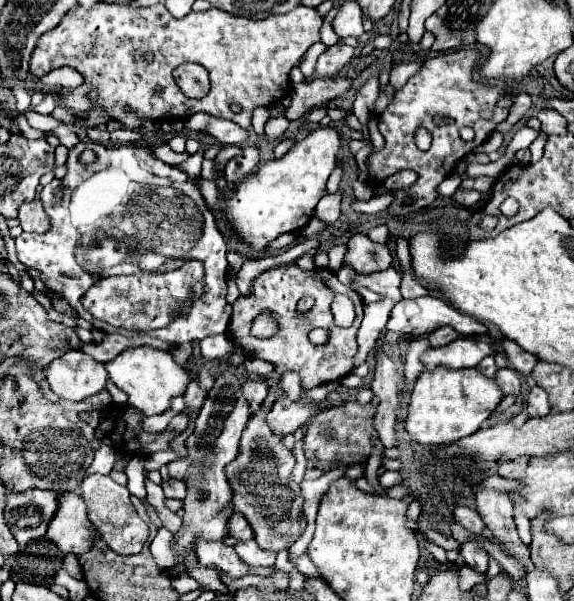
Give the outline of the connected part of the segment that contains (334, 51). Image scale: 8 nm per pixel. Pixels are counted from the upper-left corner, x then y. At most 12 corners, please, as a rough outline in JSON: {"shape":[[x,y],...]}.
{"shape":[[344,42],[326,48],[316,62],[316,76],[338,76],[352,60]]}

